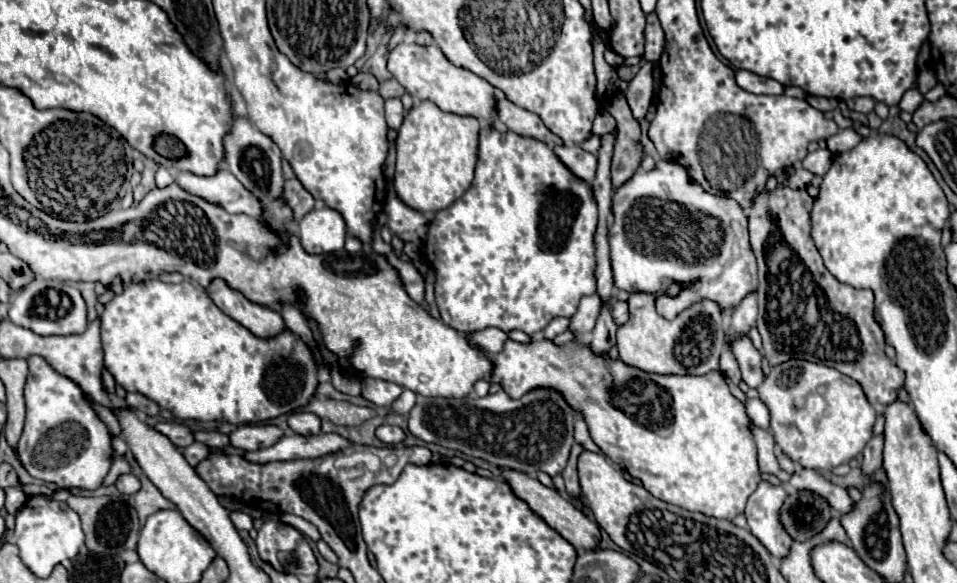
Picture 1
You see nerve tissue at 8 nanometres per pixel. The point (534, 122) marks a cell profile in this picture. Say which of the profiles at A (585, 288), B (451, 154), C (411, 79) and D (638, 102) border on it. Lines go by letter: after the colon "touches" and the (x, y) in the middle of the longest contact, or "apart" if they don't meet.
A: touches (523, 135)
B: apart
C: touches (493, 106)
D: apart

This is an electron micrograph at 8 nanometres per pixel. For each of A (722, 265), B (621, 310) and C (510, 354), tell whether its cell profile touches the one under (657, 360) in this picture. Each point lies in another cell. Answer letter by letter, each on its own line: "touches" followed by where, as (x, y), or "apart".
A: touches (683, 310)
B: touches (628, 315)
C: touches (664, 374)

